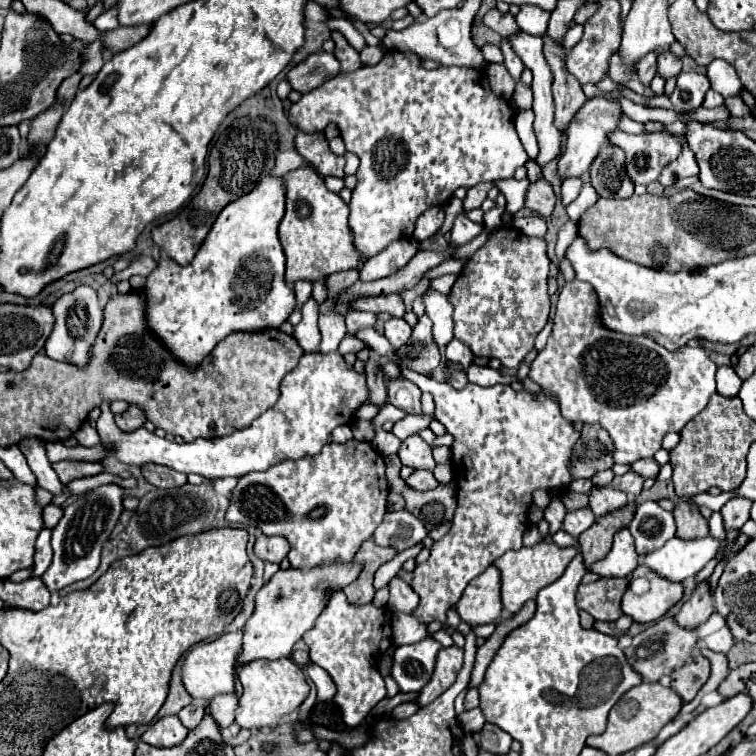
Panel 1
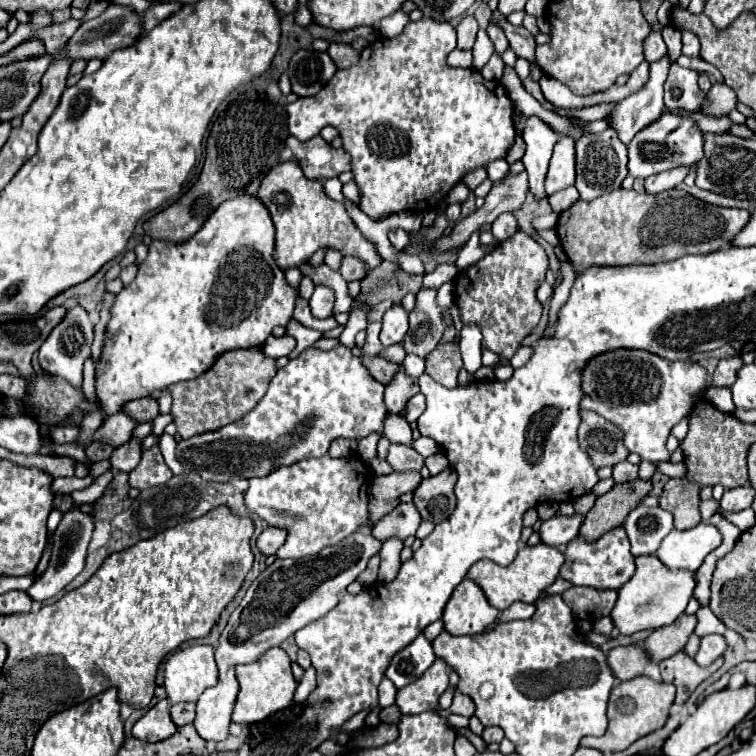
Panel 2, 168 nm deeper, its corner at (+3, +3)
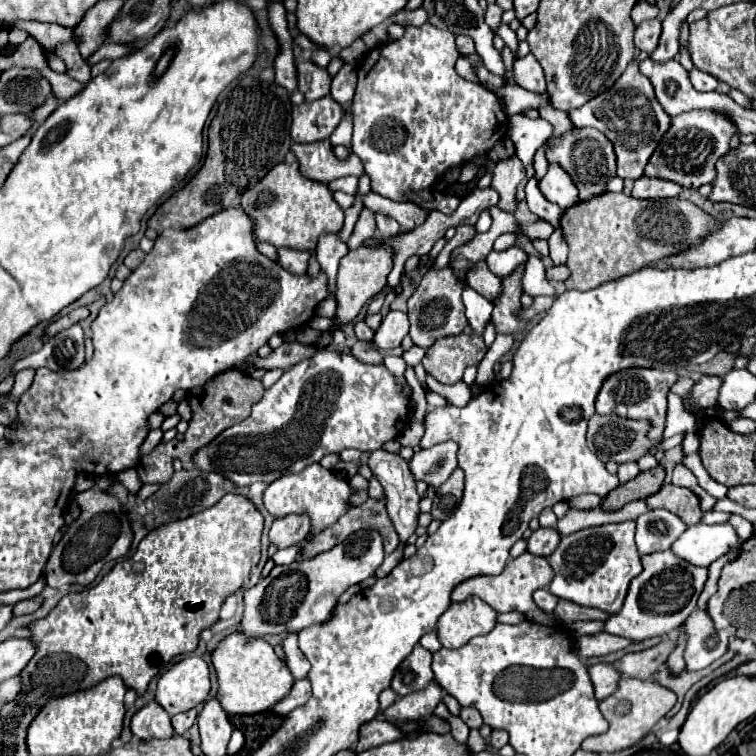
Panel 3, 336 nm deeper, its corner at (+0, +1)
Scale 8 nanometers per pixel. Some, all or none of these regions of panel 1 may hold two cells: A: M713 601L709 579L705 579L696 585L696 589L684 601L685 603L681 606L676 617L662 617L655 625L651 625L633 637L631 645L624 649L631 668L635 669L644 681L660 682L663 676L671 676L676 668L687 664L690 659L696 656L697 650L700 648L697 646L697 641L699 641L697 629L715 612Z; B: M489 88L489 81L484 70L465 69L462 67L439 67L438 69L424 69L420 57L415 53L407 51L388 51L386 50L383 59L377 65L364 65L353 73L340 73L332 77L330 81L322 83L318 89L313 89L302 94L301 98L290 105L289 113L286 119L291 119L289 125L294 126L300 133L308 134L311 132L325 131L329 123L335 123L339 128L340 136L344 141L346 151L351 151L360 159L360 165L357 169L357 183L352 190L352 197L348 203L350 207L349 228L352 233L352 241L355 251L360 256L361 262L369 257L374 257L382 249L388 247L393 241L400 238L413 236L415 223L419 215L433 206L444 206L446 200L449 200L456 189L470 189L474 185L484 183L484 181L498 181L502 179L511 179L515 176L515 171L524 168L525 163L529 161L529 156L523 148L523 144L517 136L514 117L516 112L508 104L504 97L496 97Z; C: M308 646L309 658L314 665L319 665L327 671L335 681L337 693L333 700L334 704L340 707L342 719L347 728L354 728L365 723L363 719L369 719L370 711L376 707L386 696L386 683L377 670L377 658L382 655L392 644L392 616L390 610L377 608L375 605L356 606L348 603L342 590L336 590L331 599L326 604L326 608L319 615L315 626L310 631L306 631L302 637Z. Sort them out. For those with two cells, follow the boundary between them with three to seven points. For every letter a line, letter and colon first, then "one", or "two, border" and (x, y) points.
A: two, border (676, 617), (675, 621), (680, 626), (697, 628)
B: one
C: one

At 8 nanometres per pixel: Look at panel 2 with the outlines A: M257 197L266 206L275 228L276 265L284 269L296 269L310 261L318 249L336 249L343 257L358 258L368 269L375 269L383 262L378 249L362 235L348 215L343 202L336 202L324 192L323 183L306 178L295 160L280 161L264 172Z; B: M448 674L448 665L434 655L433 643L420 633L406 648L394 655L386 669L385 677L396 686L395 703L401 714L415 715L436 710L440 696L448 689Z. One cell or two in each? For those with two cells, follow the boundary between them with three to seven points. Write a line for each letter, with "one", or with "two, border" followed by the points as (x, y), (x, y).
A: one
B: two, border (437, 657), (414, 681), (397, 690)

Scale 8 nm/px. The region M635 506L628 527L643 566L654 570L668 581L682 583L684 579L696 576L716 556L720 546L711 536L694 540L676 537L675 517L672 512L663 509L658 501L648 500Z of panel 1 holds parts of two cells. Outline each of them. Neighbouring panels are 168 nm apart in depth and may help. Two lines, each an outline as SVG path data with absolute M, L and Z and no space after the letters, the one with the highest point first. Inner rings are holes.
M648 500L635 505L629 531L634 540L636 553L641 557L660 549L676 536L676 521L658 501Z
M675 536L660 549L642 556L640 563L668 581L682 583L684 579L696 576L716 556L719 547L719 542L711 536L694 540L683 540Z

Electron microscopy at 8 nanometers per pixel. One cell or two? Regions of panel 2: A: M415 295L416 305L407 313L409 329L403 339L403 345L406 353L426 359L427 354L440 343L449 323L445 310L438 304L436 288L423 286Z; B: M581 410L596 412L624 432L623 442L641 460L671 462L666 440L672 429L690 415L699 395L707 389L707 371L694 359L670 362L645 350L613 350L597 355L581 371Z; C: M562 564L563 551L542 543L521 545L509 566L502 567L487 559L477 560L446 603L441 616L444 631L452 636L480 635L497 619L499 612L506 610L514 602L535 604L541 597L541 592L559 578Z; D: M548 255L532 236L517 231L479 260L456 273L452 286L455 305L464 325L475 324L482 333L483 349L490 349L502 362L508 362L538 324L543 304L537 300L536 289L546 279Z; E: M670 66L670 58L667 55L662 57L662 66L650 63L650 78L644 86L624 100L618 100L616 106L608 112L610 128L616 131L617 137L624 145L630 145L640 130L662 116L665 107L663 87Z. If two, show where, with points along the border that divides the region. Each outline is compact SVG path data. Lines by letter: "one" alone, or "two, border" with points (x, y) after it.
A: one
B: one
C: two, border (465, 579), (471, 579), (479, 587), (483, 595), (500, 611)
D: one
E: one

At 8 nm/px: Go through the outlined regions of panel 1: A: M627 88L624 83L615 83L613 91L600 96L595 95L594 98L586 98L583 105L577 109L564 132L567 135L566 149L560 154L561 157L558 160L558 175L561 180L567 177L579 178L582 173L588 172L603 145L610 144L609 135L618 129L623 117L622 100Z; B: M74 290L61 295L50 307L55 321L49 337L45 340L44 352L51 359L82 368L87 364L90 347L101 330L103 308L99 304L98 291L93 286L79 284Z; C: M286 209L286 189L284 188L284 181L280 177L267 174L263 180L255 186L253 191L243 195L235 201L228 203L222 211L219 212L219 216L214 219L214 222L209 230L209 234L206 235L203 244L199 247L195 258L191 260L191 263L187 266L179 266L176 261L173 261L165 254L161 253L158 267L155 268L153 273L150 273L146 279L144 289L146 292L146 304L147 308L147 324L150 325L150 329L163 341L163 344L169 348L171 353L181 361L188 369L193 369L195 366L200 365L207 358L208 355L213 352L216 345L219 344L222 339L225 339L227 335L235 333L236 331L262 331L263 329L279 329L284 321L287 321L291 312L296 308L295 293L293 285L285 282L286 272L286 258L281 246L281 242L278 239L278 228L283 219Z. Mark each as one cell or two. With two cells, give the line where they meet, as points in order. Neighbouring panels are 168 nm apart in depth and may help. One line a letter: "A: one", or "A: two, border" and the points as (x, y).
A: one
B: one
C: one

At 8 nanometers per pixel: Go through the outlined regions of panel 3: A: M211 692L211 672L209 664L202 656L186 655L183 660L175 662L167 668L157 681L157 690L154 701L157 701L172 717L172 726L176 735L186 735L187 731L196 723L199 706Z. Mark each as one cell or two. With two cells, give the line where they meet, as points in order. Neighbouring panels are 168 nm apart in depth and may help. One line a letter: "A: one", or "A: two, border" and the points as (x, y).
A: two, border (198, 708), (193, 707), (171, 716)

